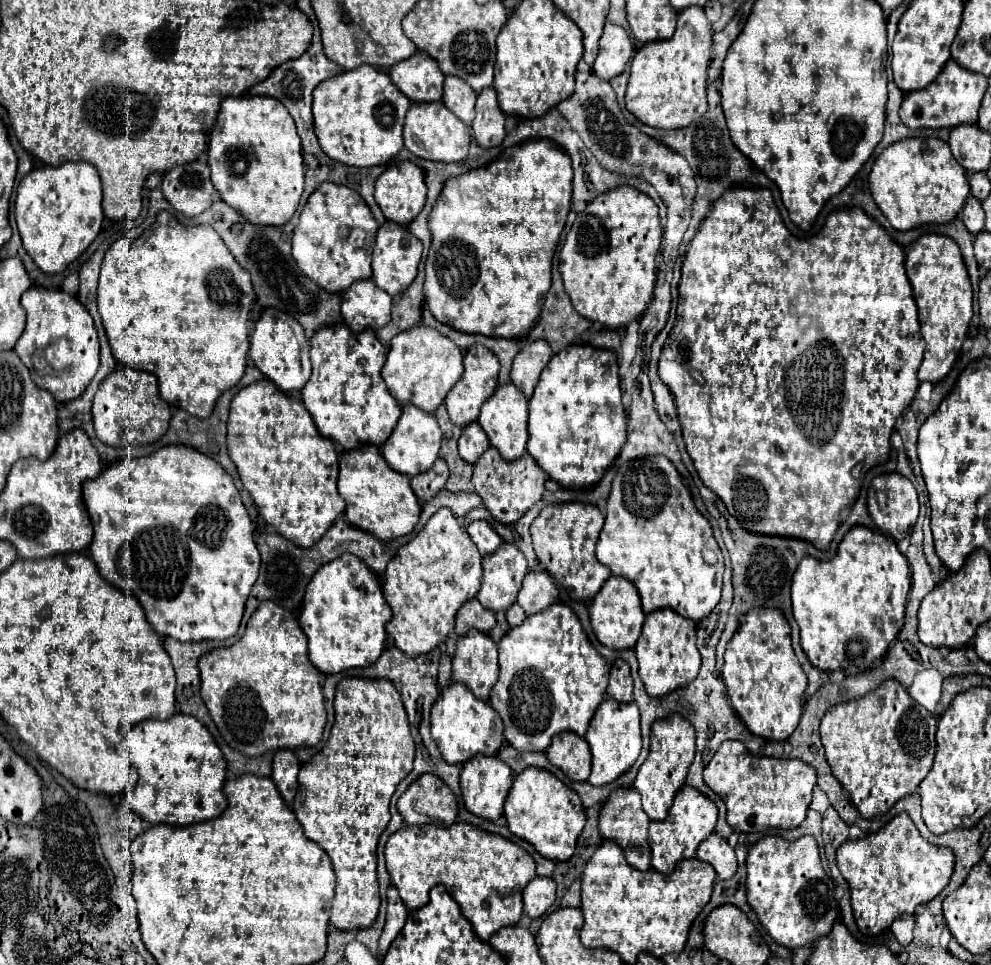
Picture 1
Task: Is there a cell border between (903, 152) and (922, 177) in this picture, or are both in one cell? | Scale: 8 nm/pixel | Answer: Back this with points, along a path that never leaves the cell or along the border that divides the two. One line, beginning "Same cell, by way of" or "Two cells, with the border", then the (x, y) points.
Same cell, by way of (913, 161)

